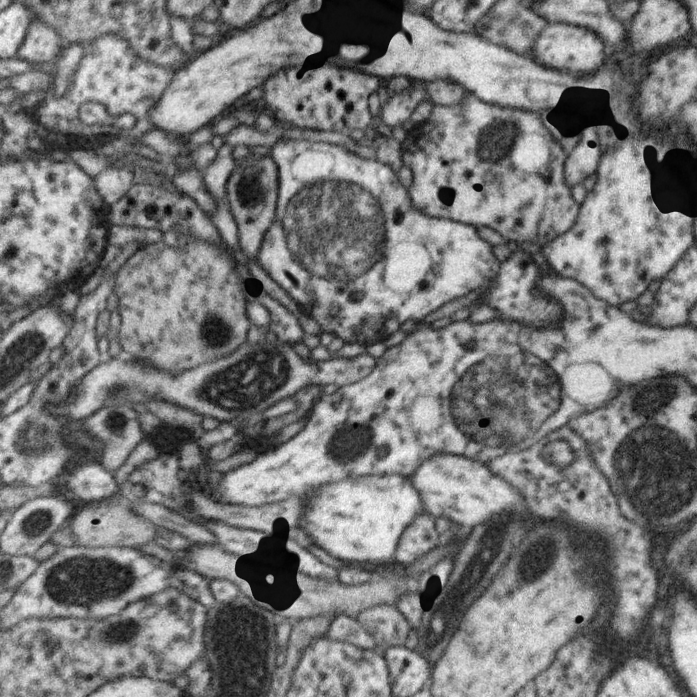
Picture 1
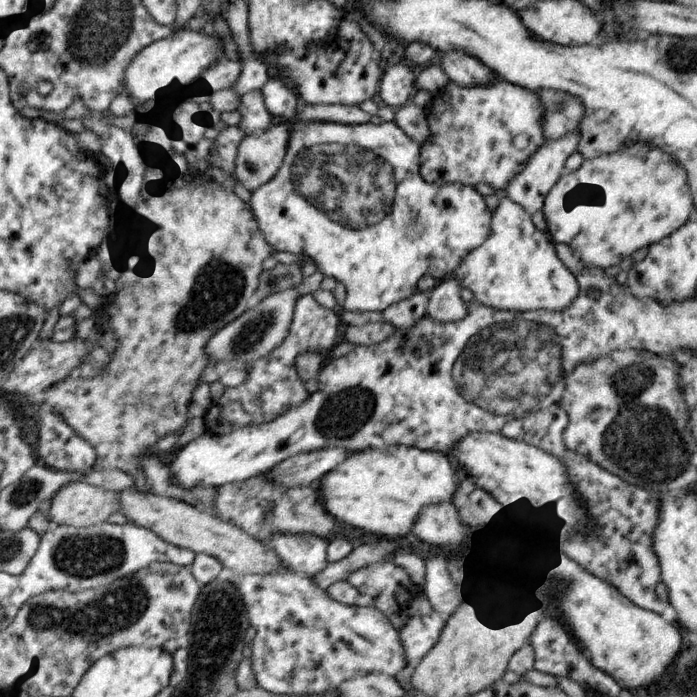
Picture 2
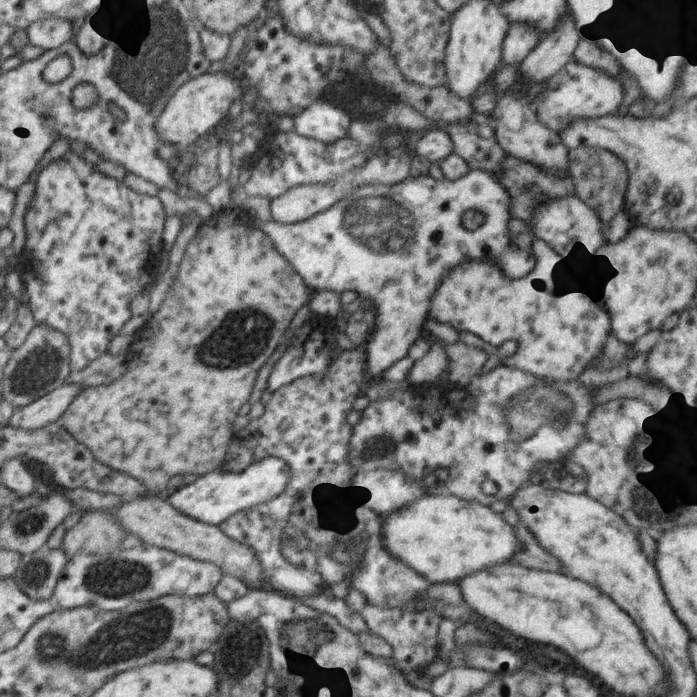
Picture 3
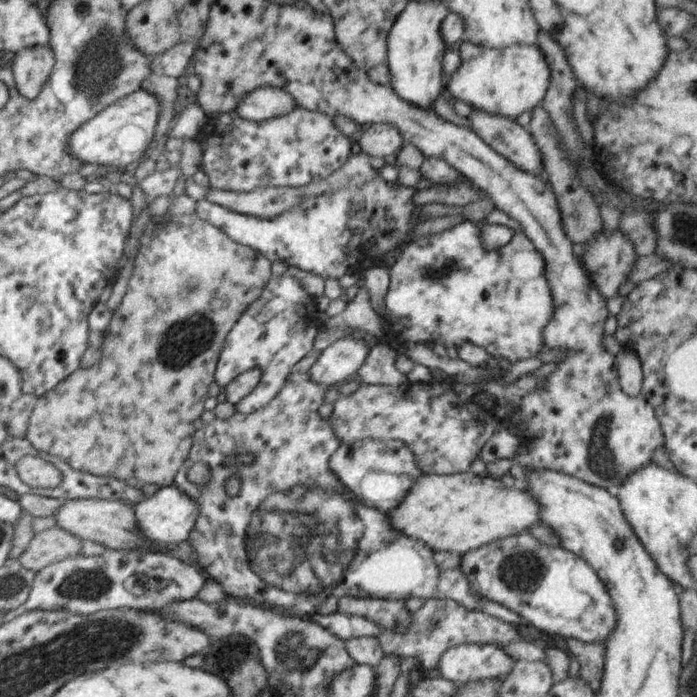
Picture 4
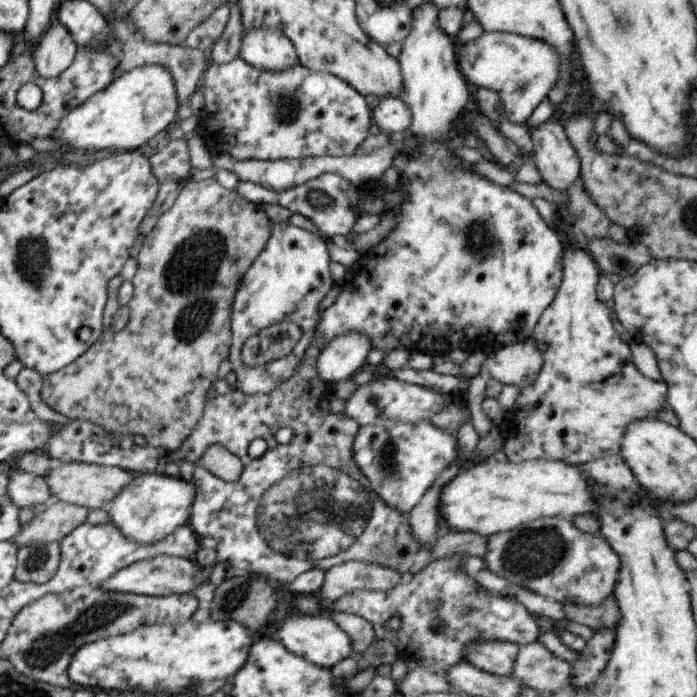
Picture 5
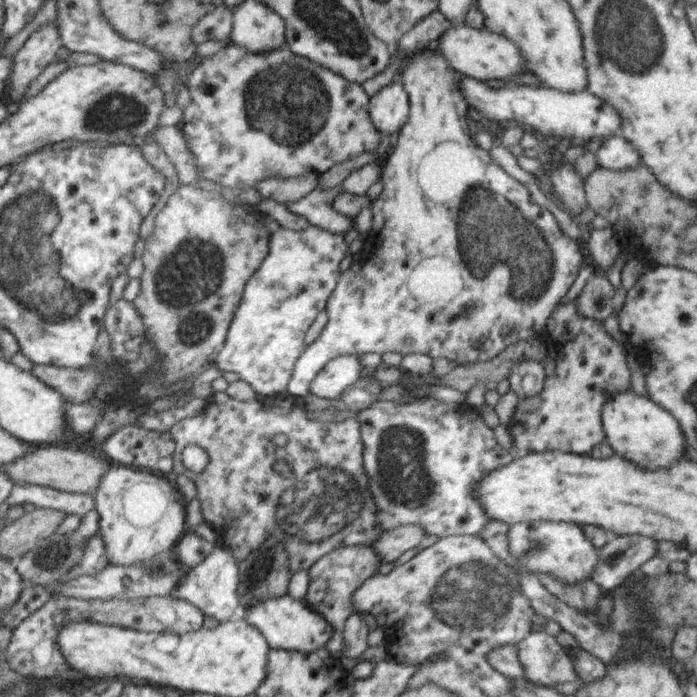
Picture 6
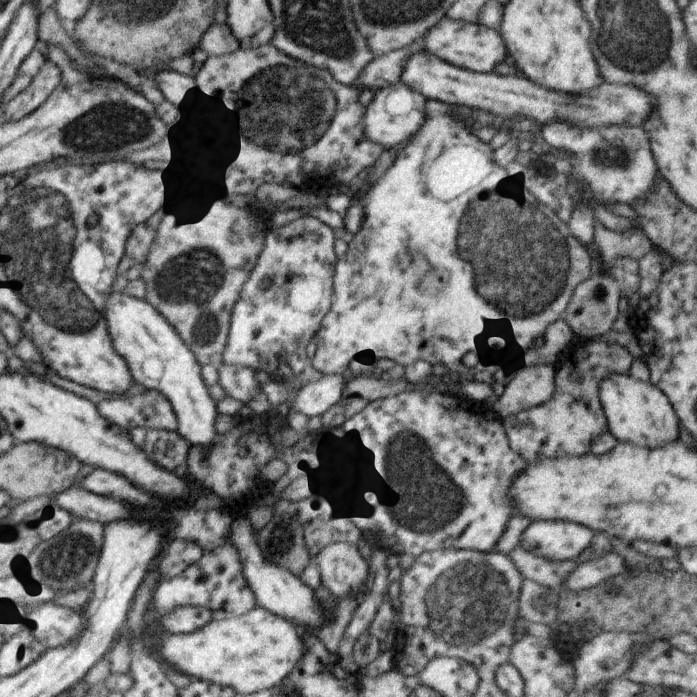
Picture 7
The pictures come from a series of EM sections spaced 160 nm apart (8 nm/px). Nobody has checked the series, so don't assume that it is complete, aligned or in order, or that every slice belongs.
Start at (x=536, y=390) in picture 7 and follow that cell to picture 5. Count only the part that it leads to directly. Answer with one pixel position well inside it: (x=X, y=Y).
(x=517, y=364)

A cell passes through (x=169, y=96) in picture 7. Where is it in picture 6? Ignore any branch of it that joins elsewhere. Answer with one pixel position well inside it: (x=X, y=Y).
(x=84, y=30)

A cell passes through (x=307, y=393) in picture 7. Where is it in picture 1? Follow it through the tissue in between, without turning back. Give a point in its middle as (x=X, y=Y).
(x=325, y=193)

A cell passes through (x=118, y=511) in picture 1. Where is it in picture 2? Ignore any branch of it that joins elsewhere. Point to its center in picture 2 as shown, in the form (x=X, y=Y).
(x=79, y=504)

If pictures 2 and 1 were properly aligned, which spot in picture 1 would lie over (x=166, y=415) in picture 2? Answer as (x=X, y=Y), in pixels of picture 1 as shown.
(x=179, y=451)

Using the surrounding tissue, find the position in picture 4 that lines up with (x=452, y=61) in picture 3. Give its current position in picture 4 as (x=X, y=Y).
(x=399, y=34)

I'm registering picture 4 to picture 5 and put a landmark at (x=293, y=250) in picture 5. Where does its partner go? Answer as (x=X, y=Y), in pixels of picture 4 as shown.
(x=283, y=287)

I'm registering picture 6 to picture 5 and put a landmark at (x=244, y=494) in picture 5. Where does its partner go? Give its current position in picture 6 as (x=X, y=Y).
(x=246, y=486)

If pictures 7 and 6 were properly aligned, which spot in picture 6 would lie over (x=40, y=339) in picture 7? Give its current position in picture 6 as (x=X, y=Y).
(x=34, y=337)

